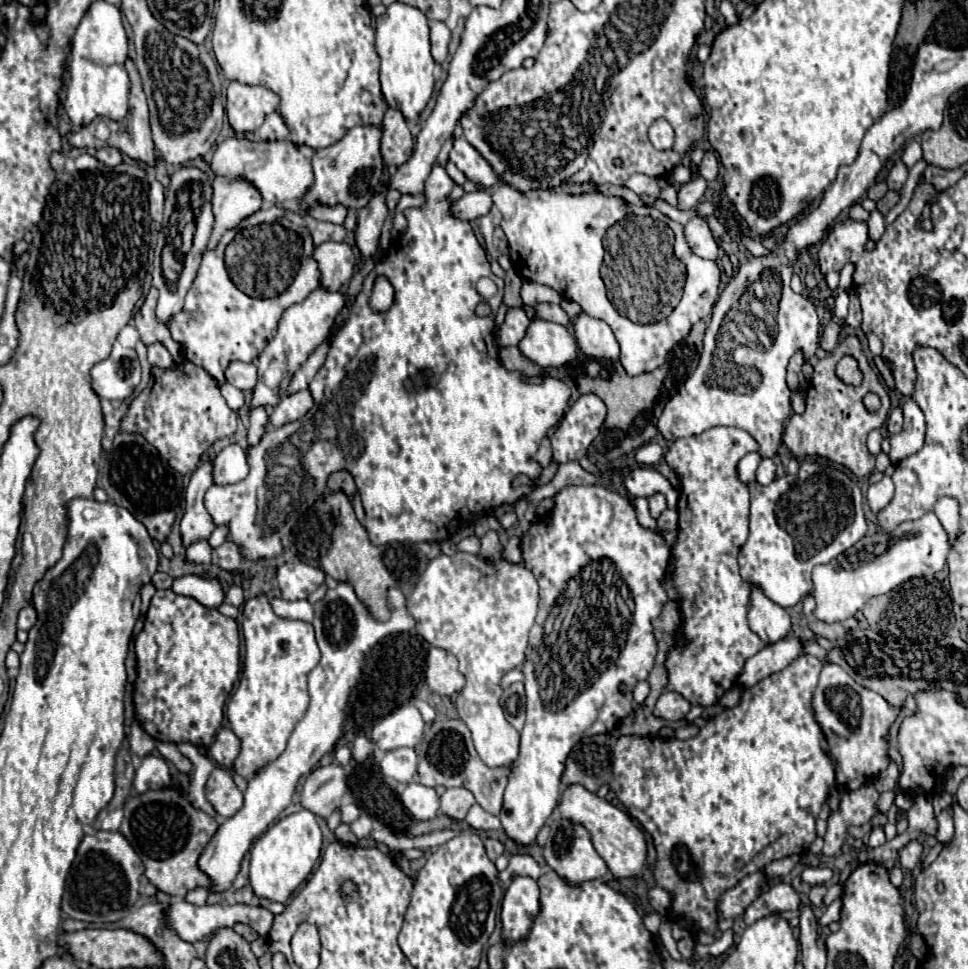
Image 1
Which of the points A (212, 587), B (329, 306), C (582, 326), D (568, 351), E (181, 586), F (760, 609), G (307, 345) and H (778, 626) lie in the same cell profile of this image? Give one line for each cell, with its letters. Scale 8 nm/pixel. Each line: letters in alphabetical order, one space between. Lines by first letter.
A E
B G
C
D
F H

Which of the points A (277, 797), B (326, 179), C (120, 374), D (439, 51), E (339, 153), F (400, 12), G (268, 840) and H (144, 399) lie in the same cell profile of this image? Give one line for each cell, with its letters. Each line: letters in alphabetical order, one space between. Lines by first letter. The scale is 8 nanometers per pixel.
A
B E
C
D
F
G
H

